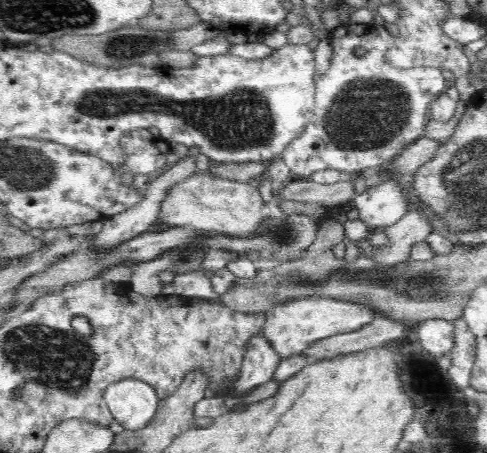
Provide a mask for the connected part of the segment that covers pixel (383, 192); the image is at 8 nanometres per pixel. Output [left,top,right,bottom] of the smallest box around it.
[354,179,410,229]

